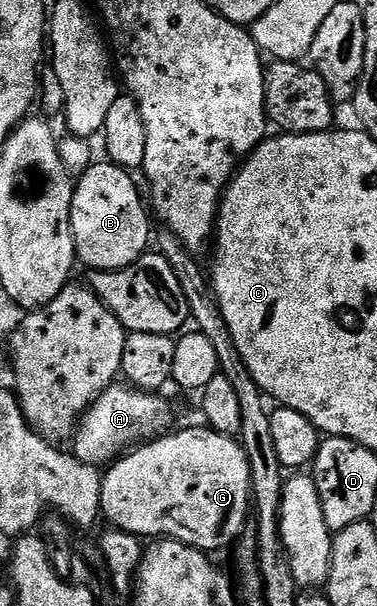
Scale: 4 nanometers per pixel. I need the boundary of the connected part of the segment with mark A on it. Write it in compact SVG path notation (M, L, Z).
M121 382L106 388L102 396L85 413L75 433L77 459L84 464L109 466L129 448L128 444L133 446L138 442L156 440L172 433L175 428L173 408L163 397L161 394L134 390Z

